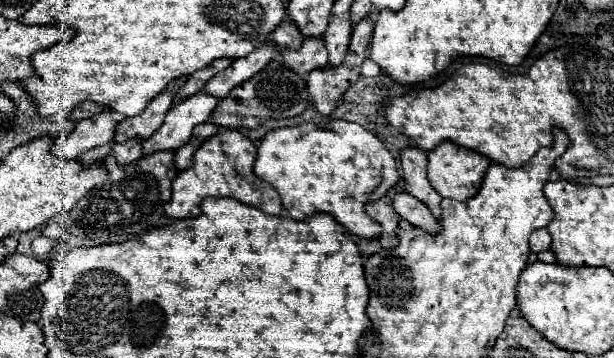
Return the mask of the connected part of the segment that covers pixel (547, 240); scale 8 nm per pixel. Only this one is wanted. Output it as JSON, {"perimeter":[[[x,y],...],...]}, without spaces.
{"perimeter":[[[546,229],[534,231],[530,235],[530,239],[528,239],[528,245],[530,245],[530,251],[532,253],[540,253],[540,251],[550,249],[550,243],[552,243],[552,237],[550,237],[550,233]]]}

